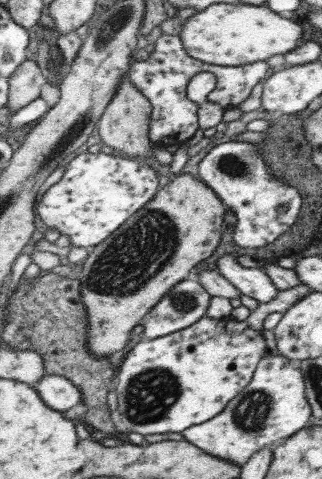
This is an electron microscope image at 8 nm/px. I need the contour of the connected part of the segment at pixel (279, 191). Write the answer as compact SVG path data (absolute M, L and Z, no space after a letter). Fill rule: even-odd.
M232 140L212 147L198 163L198 178L216 194L227 210L232 210L234 213L236 222L234 222L232 238L234 244L240 248L263 247L273 243L278 236L293 225L300 208L301 196L298 192L292 186L274 178L274 175L268 172L266 166L267 164L258 152L256 143ZM282 205L288 207L288 209L284 213L278 213L276 208Z

